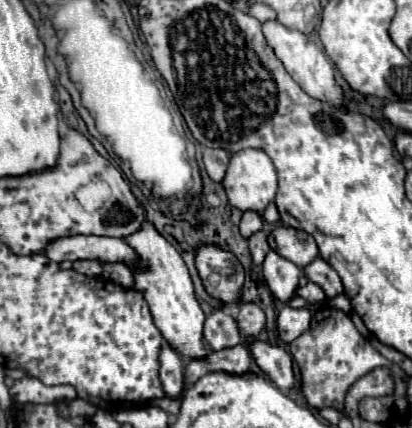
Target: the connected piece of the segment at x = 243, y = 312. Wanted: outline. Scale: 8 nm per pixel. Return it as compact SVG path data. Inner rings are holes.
M243 303L237 311L237 325L243 337L255 337L265 327L265 313L255 303Z

